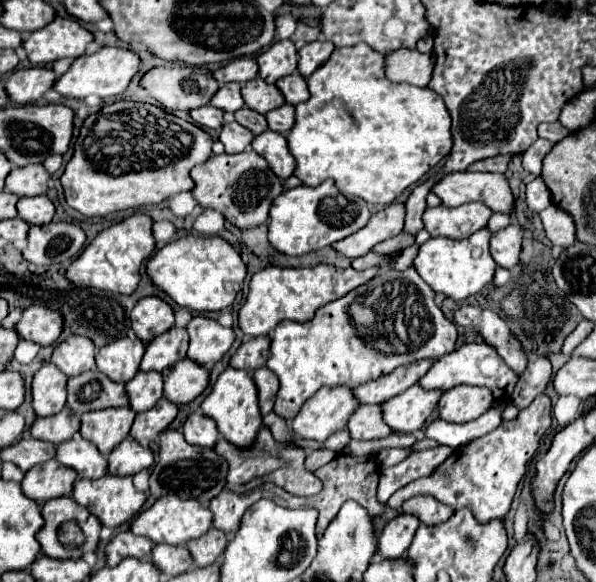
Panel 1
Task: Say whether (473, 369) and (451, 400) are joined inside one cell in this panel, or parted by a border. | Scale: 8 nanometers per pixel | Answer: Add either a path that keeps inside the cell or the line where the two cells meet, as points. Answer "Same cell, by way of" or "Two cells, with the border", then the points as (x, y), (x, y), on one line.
Two cells, with the border (443, 392), (449, 391), (454, 387), (458, 387), (458, 385), (484, 386), (490, 389), (495, 400)

